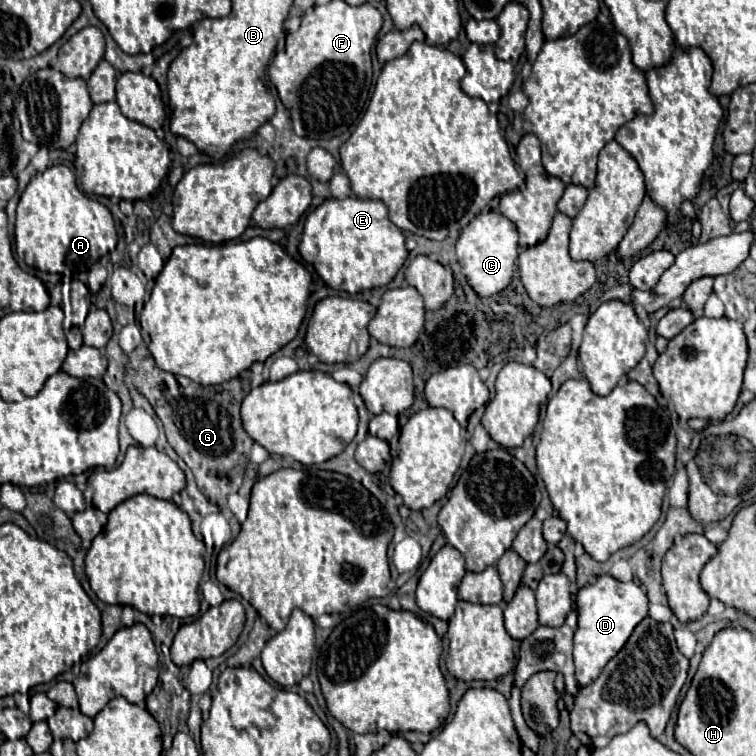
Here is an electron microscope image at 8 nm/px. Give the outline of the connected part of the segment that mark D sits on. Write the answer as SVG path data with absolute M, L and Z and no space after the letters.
M602 574L596 578L594 584L588 584L578 590L576 610L578 610L578 630L574 634L576 678L580 686L588 686L592 684L592 680L596 680L596 676L600 676L608 660L612 660L620 652L636 624L648 616L648 596L644 588L634 580L620 582L608 574Z

